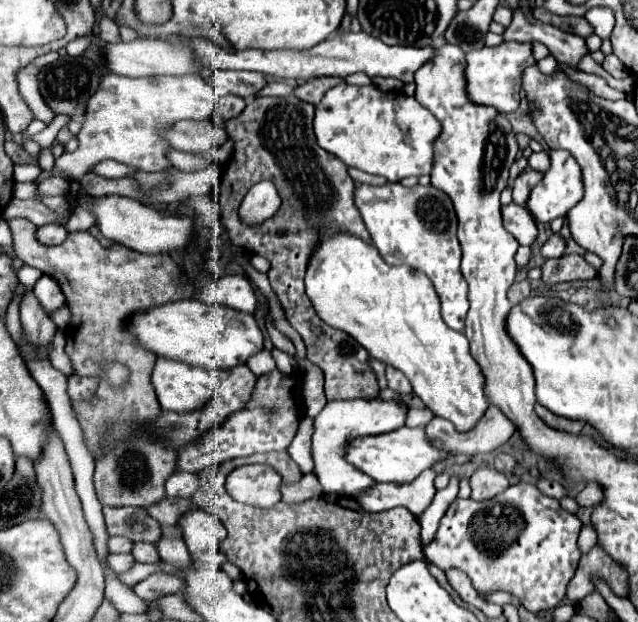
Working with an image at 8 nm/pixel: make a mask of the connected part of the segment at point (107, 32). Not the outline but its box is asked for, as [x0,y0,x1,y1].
[99,16,121,42]

